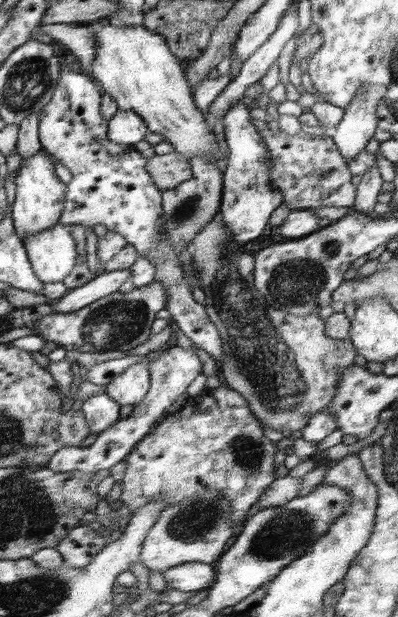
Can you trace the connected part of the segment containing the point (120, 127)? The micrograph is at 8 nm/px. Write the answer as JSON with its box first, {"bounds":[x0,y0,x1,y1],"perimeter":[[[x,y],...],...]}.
{"bounds":[108,109,149,145],"perimeter":[[[118,109],[108,122],[109,140],[115,144],[136,145],[149,131],[144,119],[132,110]]]}

